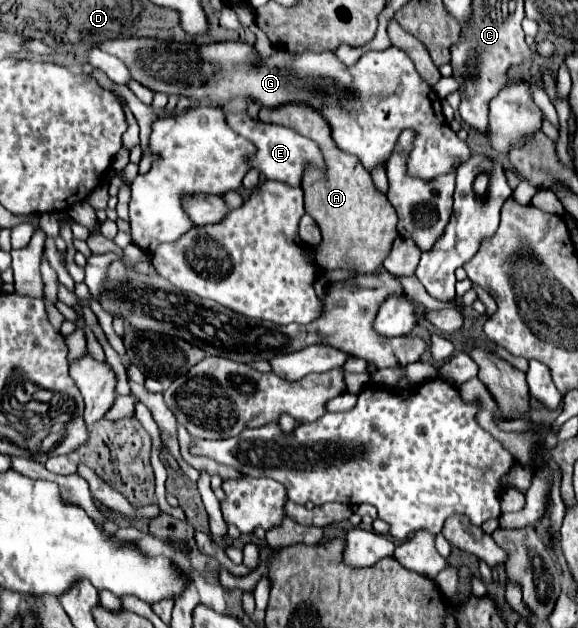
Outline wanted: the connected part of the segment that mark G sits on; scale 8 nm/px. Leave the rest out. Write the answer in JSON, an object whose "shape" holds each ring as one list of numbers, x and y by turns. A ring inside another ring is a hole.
{"shape":[[130,37,130,39,108,39,98,45,102,51,108,51,116,55,130,71,132,79,140,85,148,87,154,93,166,93,166,95,178,95,178,97,190,97,190,99,210,99,214,107,226,107,232,99,254,99,262,107,274,107,286,103,304,103,318,111,326,123,332,129,334,143,360,159,364,169,372,173,376,167,386,167,390,155,394,153,394,147,398,143,398,137,404,129,416,131,414,147,408,155,408,175,418,179,436,179,440,175,446,175,450,171,456,171,462,163,470,159,470,147,468,143,460,141,456,133,446,123,446,117,442,113,440,99,436,91,418,75,414,69,412,59,398,47,390,47,388,51,370,51,364,53,354,65,344,67,340,59,328,59,328,51,284,51,274,49,274,53,266,59,260,59,256,53,254,43,246,41,230,41,230,55,228,51,214,59,202,59,202,47,194,43,174,43,170,39,158,39,158,37]]}

